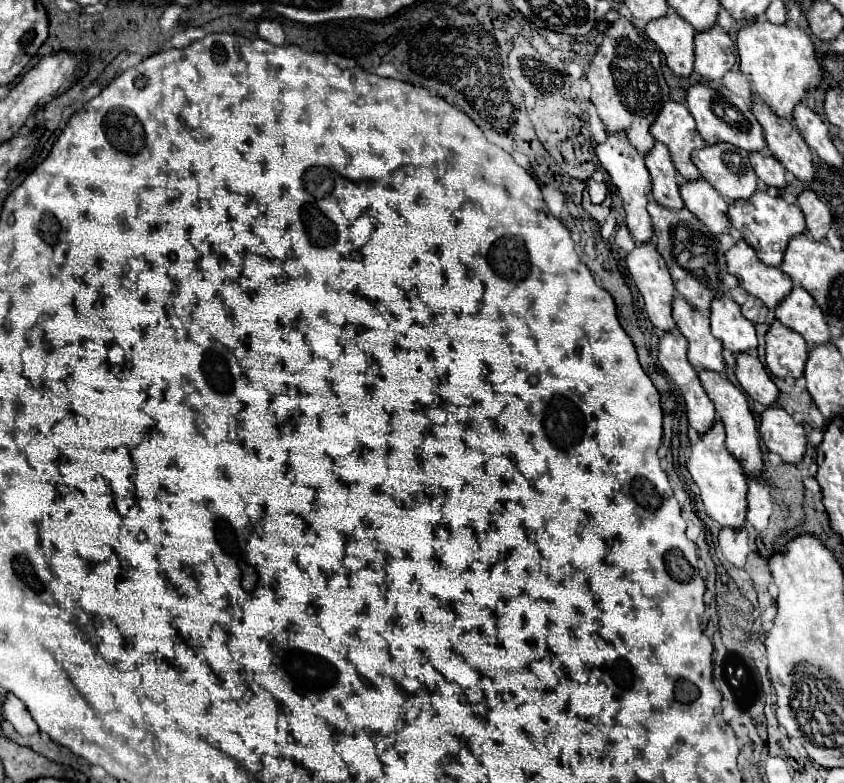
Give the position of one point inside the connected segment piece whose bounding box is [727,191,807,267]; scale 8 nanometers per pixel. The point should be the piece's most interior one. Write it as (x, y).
(767, 222)

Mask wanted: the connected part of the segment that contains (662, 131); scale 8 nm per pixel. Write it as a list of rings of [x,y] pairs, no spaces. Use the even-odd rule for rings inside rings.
[[[667,101],[651,125],[651,135],[669,147],[671,161],[683,179],[699,177],[699,171],[691,161],[691,151],[701,149],[705,141],[695,131],[693,115],[685,103]]]

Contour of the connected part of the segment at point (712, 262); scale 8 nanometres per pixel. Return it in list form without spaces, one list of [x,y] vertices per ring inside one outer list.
[[[649,201],[647,211],[653,221],[657,251],[665,259],[675,289],[683,299],[687,299],[693,307],[705,311],[715,297],[727,295],[727,291],[737,285],[737,279],[731,277],[725,269],[723,247],[719,245],[715,235],[711,235],[711,231],[707,231],[707,227],[703,227],[703,223],[695,219],[695,215],[691,215],[691,211],[685,211],[685,207],[677,211],[667,209],[661,207],[657,201]]]

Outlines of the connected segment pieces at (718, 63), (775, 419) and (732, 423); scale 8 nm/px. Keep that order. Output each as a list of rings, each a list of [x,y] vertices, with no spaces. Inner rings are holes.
[[[715,23],[715,27],[711,27],[707,31],[699,31],[695,35],[695,71],[701,77],[705,77],[707,81],[721,79],[725,75],[725,71],[729,71],[733,67],[733,63],[735,63],[735,43],[719,23]]]
[[[771,405],[761,413],[759,435],[765,447],[777,453],[785,463],[799,463],[803,459],[807,445],[805,429],[795,423],[783,407]]]
[[[699,371],[699,381],[703,383],[709,399],[715,403],[715,415],[723,421],[725,433],[727,433],[727,449],[741,461],[747,475],[759,475],[763,473],[763,459],[759,451],[759,435],[757,435],[757,423],[749,411],[747,397],[739,387],[735,387],[729,379],[725,379],[717,371]]]

